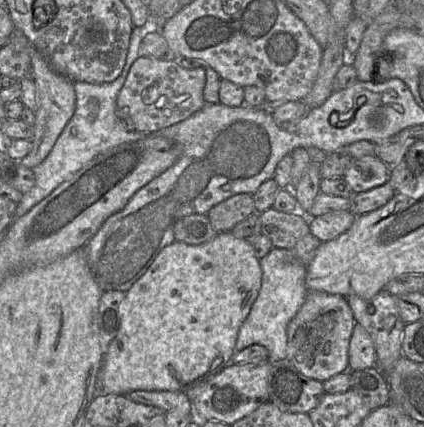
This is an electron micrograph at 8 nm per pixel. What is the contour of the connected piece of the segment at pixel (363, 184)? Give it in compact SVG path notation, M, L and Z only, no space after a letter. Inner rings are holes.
M376 156L353 159L342 177L353 194L366 192L388 182L390 167Z

